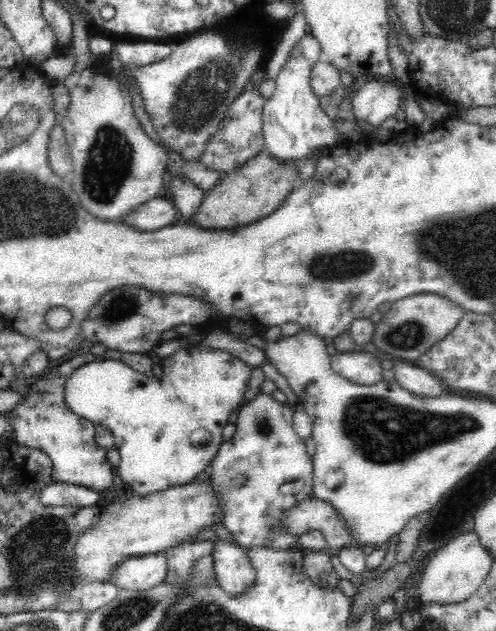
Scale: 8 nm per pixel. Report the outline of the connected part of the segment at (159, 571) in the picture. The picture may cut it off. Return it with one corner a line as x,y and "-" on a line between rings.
164,551
144,556
128,556
118,562
109,581
118,591
131,589
141,592
165,581
166,567

